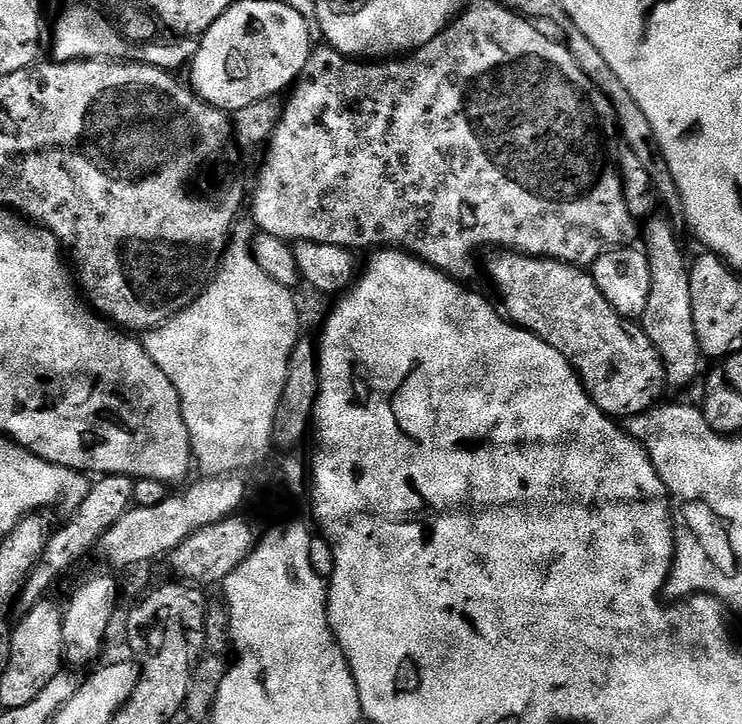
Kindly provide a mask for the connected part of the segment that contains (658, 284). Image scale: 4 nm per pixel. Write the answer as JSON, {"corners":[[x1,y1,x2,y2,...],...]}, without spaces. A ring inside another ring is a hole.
{"corners":[[653,215,642,228,642,248,648,257,647,272,652,275,650,298,646,302,642,327,658,350,660,361,664,363,667,383,671,387,673,384,676,388,684,388,699,374,700,360,702,361,690,298,690,260,689,257,684,257,684,252,676,241,673,221,661,216]]}

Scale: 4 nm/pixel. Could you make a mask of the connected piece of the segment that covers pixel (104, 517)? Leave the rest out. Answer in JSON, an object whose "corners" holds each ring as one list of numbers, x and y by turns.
{"corners":[[101,475,97,484,93,483,88,489,87,495,80,503,79,507,69,518,68,522,60,529,53,531,49,536,46,544,46,550,42,550,42,554,38,558,38,562,34,566,34,570,30,570,30,578,26,578,26,582,20,591,20,597,16,600,14,609,17,617,25,616,30,610,34,610,34,606,38,606,38,602,42,602,49,595,48,592,88,551,95,549,99,545,100,539,106,534,106,530,110,530,110,526,114,526,114,522,118,522,118,518,122,518,122,514,126,514,129,508,133,507,133,496,135,494,135,483,131,476,110,476]]}

